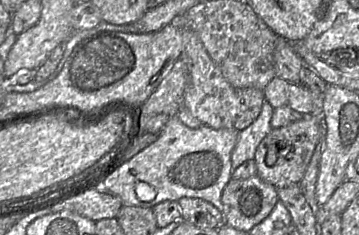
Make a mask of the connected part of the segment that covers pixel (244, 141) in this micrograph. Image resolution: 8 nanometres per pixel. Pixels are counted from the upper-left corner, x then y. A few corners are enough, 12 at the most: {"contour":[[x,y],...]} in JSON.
{"contour":[[265,100],[258,118],[239,132],[233,171],[254,158],[272,130],[274,108]]}

